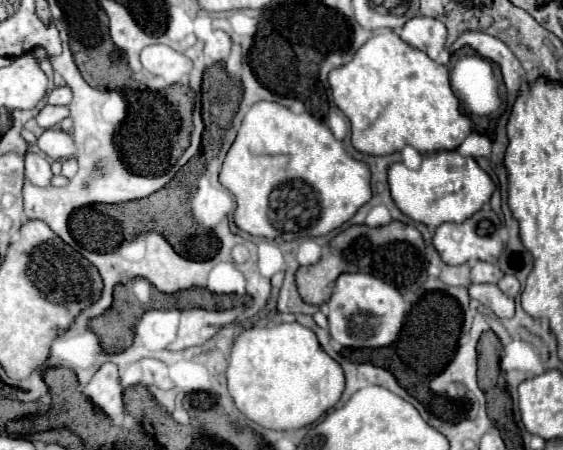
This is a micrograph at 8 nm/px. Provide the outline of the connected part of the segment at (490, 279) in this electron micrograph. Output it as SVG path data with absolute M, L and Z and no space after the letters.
M475 261L471 265L471 281L473 283L497 283L503 277L503 273L487 261Z

